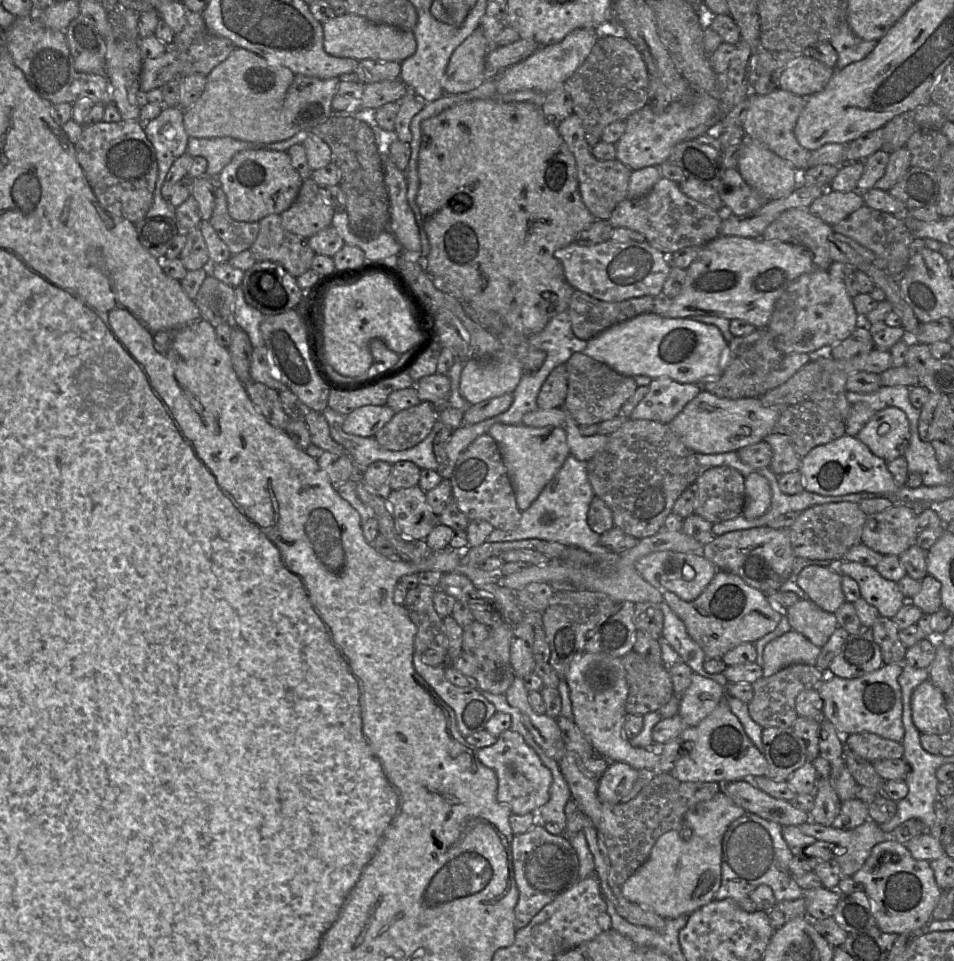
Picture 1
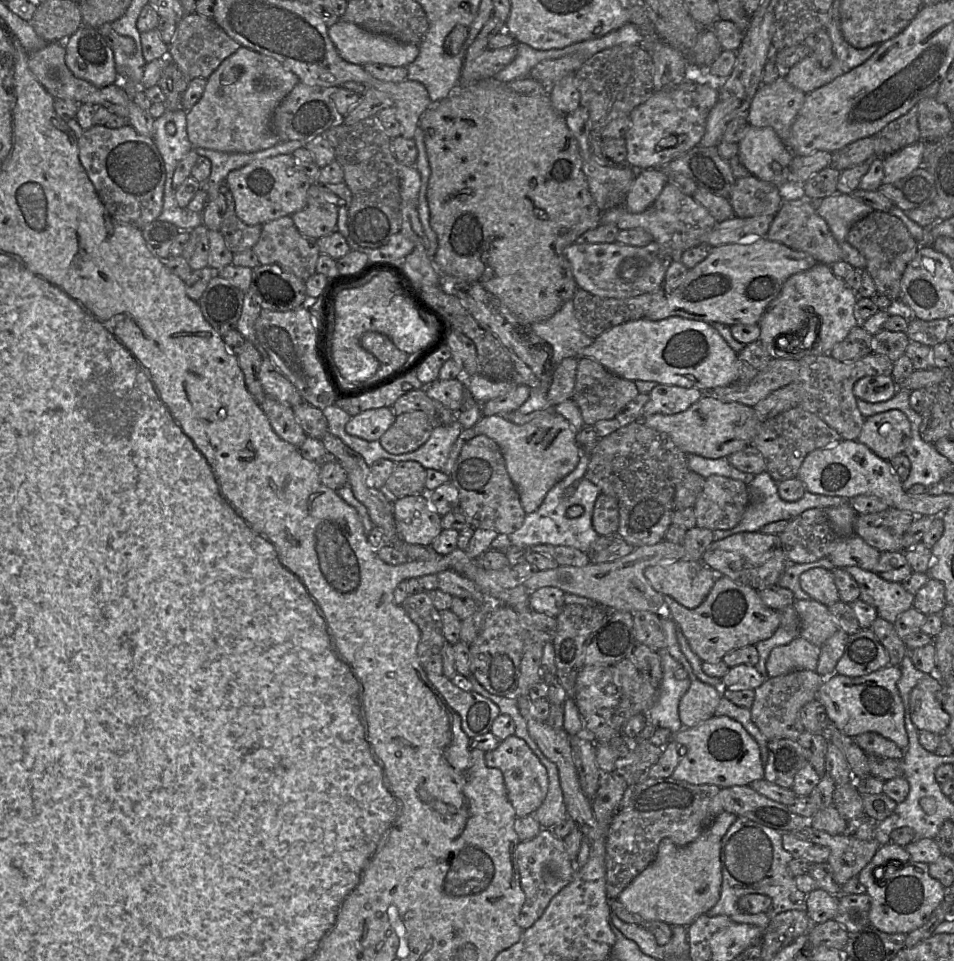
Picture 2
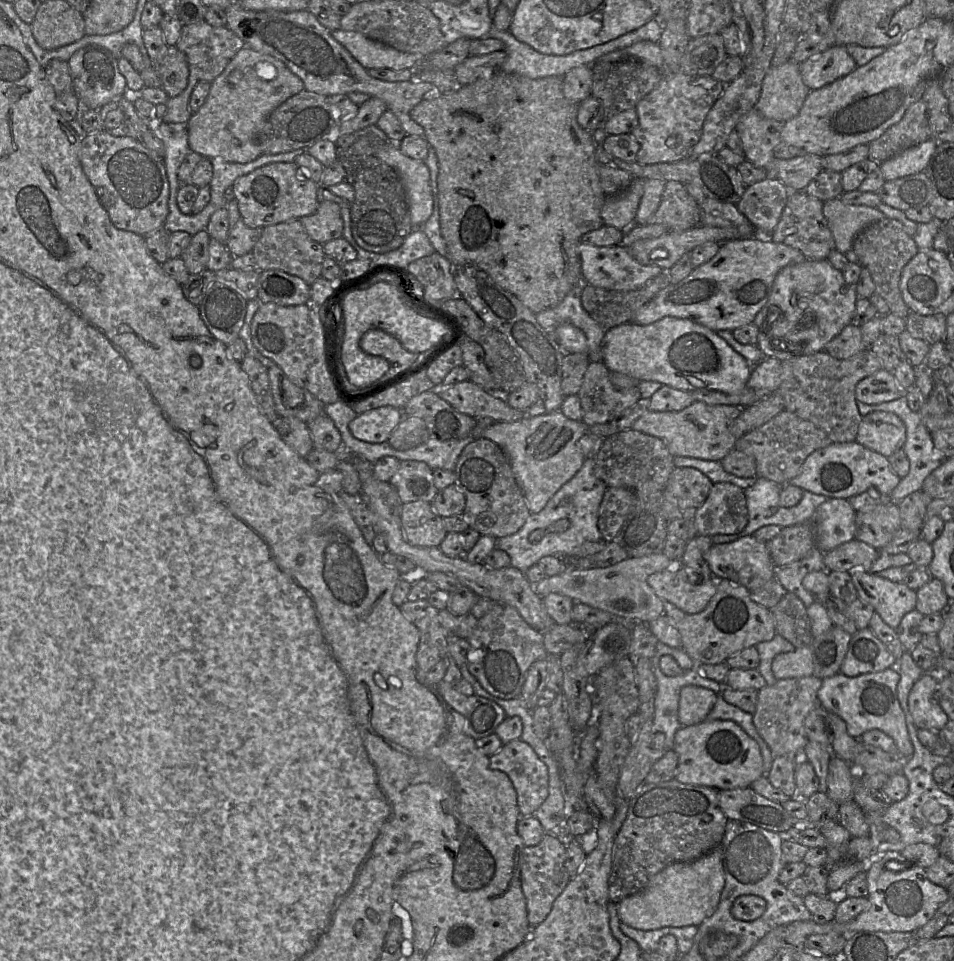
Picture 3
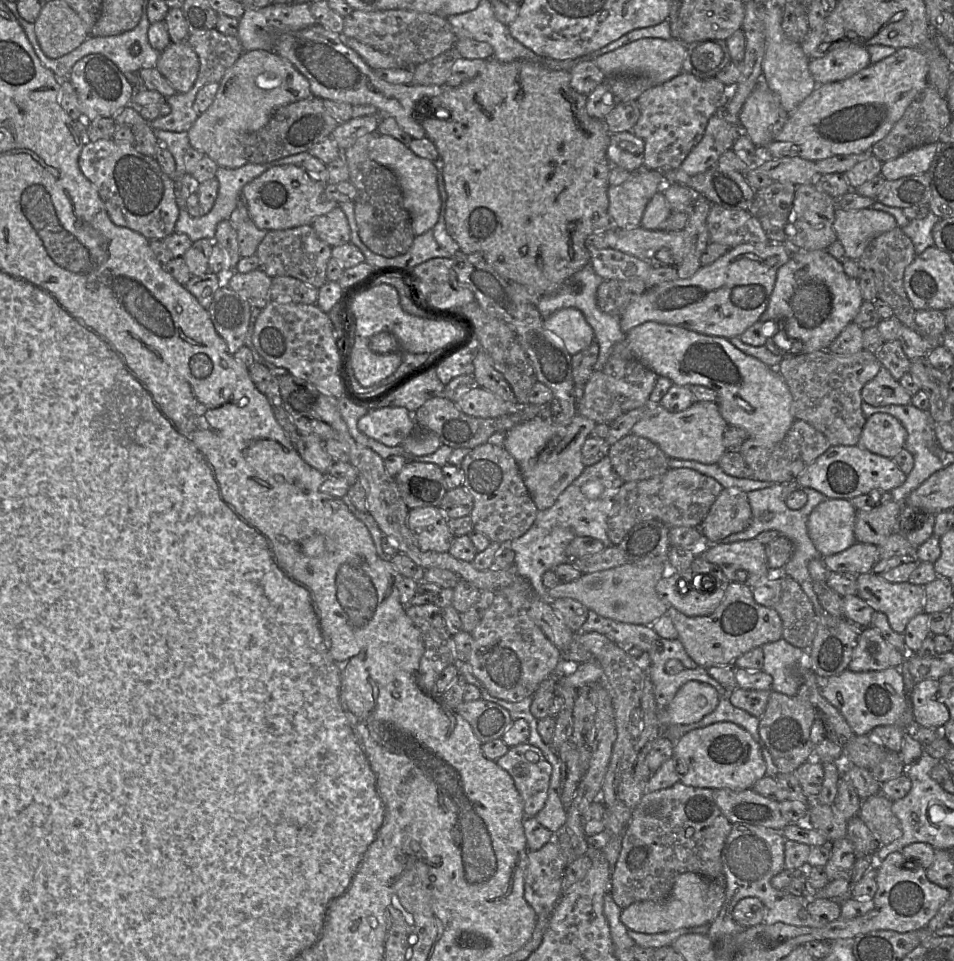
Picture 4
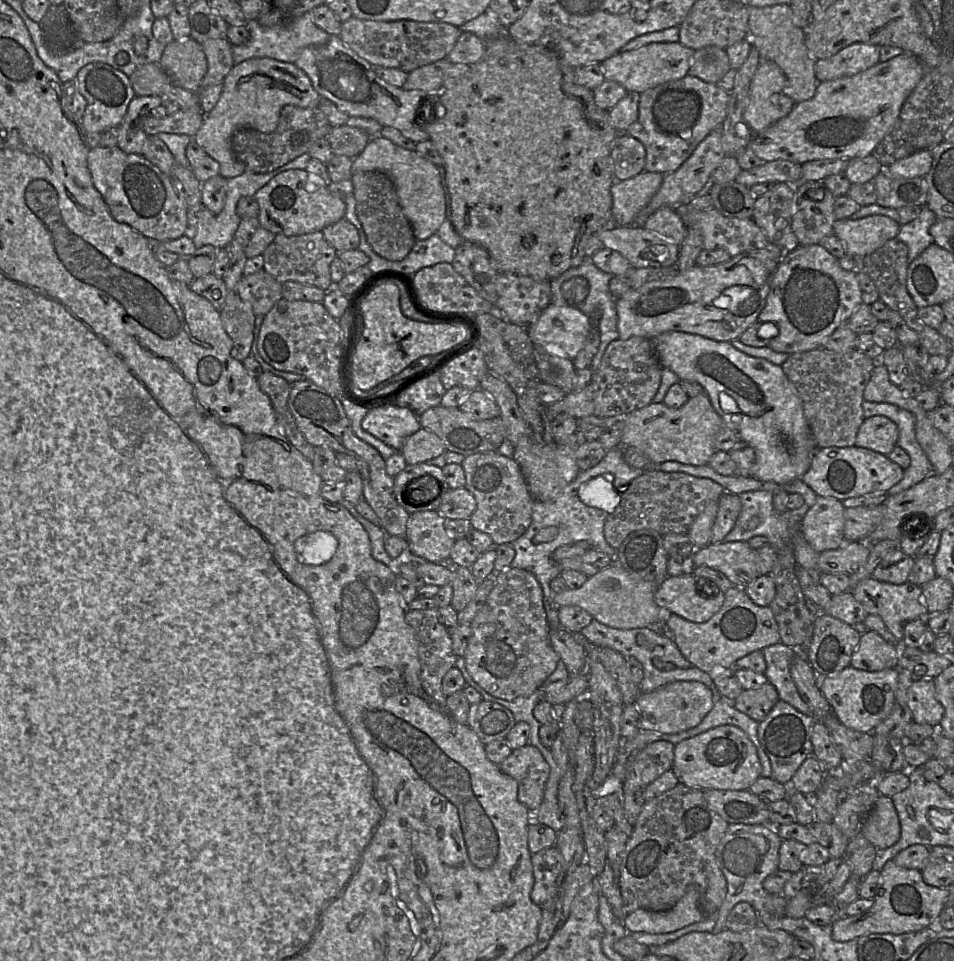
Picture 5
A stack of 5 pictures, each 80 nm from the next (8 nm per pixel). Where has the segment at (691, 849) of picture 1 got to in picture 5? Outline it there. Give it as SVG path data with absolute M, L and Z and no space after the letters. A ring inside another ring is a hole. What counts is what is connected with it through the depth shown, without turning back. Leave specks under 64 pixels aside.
M688 886L683 897L669 910L649 911L637 909L623 918L628 933L670 933L703 920L706 915L699 906L699 891Z

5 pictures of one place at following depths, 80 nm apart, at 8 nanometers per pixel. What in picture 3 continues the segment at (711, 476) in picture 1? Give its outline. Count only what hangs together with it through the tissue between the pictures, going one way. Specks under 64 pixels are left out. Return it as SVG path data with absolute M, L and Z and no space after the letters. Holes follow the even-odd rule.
M729 482L714 483L694 517L698 534L709 537L739 533L748 520L745 491Z

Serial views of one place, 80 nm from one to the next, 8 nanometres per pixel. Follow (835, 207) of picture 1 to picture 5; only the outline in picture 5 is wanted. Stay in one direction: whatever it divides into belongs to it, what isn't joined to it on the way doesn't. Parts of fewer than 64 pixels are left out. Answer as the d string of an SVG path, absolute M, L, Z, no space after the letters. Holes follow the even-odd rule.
M884 215L836 220L834 234L849 256L865 257L897 237L900 225Z

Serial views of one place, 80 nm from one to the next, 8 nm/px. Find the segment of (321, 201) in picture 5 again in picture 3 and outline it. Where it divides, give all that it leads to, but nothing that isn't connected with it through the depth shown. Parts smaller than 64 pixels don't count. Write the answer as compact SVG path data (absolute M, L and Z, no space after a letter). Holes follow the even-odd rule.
M281 162L265 165L237 178L231 189L245 225L265 228L314 214L319 205L318 187L319 183L307 178L295 162Z

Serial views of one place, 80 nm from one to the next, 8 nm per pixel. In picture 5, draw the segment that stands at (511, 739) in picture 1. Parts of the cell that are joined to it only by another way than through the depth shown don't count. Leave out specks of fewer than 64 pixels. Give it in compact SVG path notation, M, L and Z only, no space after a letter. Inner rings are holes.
M527 744L515 750L498 765L502 772L516 780L517 798L531 812L541 805L549 778L550 766L538 748Z

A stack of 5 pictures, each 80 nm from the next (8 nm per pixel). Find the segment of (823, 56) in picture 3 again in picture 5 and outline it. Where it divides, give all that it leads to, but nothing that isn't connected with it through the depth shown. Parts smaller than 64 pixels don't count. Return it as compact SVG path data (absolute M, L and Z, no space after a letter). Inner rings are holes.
M855 43L827 59L816 60L815 76L818 82L854 76L880 63L880 46Z

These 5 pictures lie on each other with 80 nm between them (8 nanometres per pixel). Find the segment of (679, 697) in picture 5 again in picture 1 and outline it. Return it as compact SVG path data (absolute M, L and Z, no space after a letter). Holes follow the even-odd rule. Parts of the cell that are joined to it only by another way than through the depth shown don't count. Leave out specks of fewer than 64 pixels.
M692 671L691 683L680 698L678 715L688 727L699 724L718 706L724 687Z

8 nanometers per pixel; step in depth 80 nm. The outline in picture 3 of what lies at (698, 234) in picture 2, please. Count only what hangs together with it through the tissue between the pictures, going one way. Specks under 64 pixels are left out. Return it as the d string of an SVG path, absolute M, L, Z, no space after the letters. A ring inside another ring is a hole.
M667 181L656 212L647 224L662 224L669 231L684 231L701 223L701 208L683 183Z

